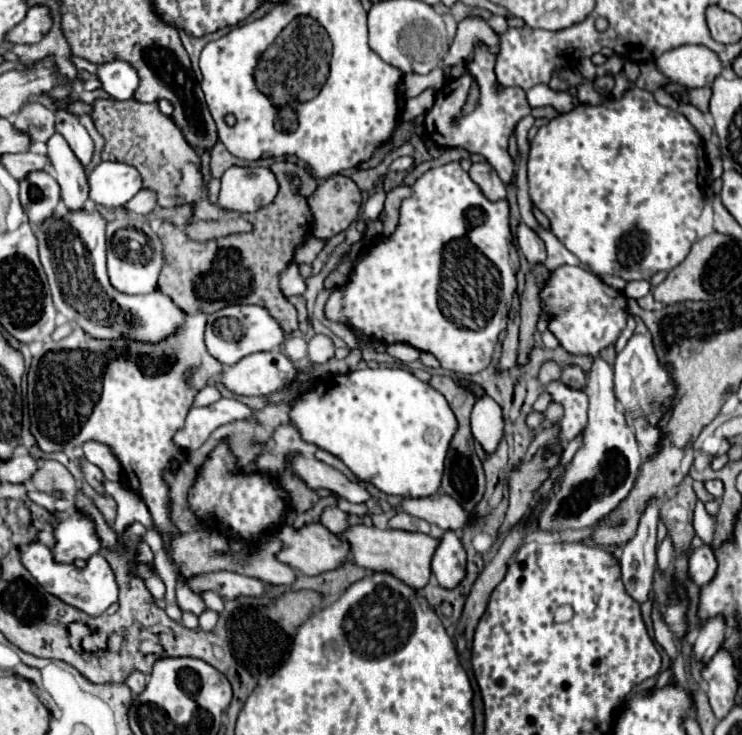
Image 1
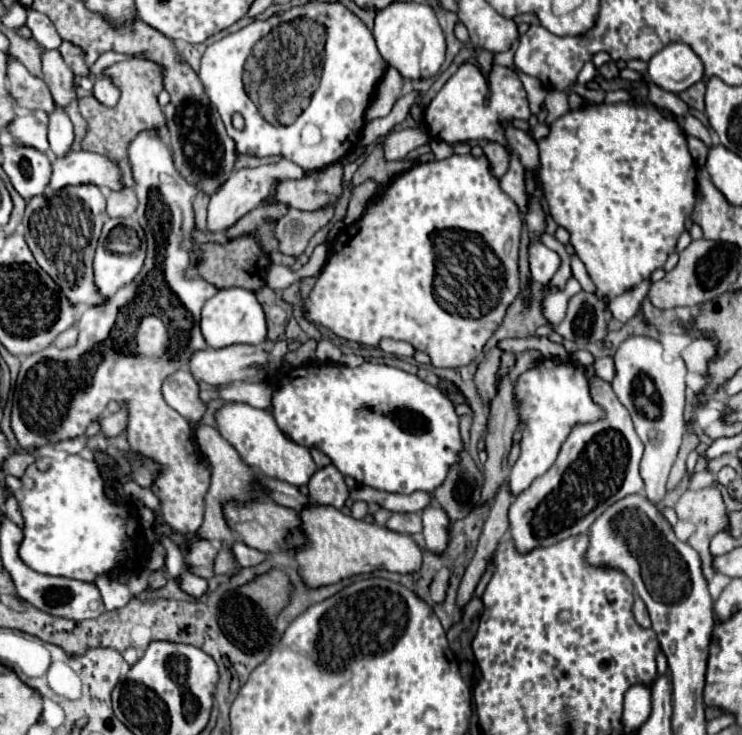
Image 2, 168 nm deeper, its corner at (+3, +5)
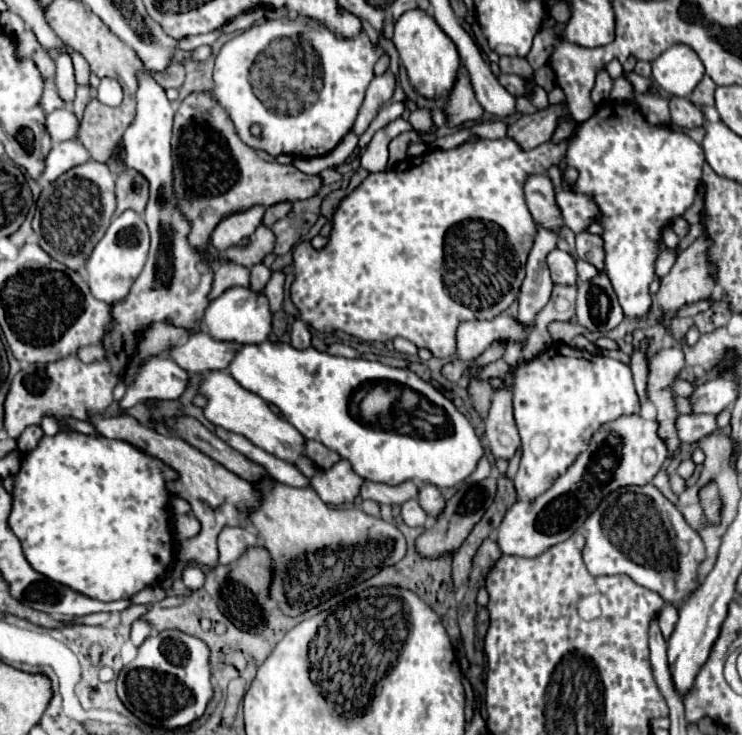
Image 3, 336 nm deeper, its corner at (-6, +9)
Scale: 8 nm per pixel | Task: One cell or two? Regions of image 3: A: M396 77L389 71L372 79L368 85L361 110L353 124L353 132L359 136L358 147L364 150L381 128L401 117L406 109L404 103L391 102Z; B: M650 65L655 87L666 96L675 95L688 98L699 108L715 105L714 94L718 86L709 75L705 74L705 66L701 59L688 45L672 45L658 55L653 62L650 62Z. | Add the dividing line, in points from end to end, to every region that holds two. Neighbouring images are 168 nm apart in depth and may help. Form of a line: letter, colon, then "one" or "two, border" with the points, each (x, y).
A: two, border (389, 103), (384, 104), (376, 112), (360, 136)
B: two, border (704, 73), (696, 85), (688, 97)

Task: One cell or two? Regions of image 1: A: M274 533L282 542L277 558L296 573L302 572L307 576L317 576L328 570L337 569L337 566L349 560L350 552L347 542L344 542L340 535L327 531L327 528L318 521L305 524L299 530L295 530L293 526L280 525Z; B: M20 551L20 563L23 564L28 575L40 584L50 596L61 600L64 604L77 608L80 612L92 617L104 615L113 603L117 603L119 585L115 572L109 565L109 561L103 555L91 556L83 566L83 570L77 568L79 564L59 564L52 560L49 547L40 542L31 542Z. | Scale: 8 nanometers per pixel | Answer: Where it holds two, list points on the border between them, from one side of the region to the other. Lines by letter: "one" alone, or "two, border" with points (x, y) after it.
A: one
B: one

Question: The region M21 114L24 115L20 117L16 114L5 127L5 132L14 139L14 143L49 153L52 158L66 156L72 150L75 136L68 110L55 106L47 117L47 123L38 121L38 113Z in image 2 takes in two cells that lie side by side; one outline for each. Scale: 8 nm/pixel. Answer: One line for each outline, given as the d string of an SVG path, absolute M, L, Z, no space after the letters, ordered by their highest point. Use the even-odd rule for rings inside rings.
M55 106L54 111L47 117L47 139L49 155L52 158L68 155L74 143L73 122L68 110Z
M22 112L16 114L6 124L5 132L14 139L14 143L25 148L33 148L38 151L49 153L49 143L47 139L48 127L46 121L38 121L38 113Z

